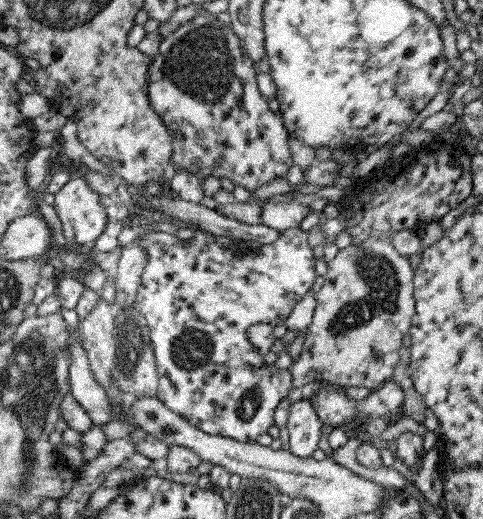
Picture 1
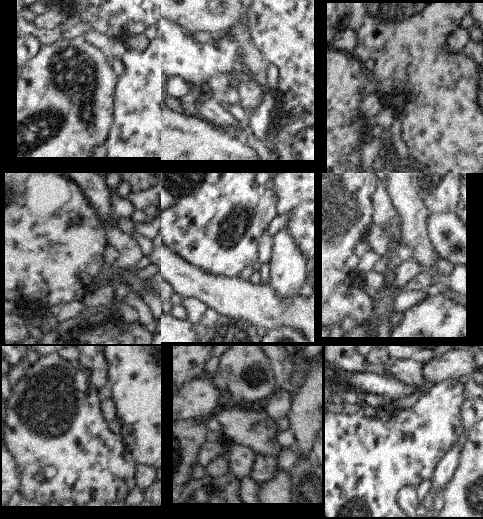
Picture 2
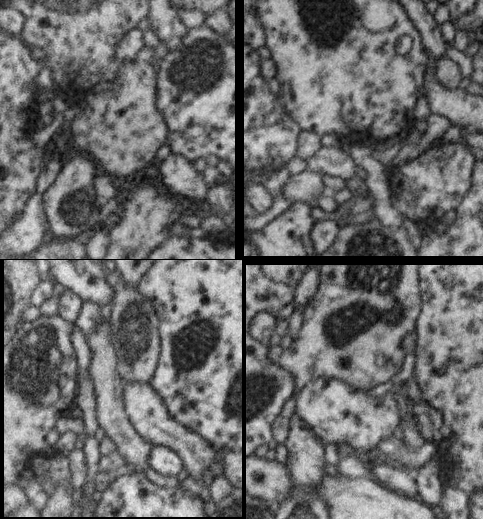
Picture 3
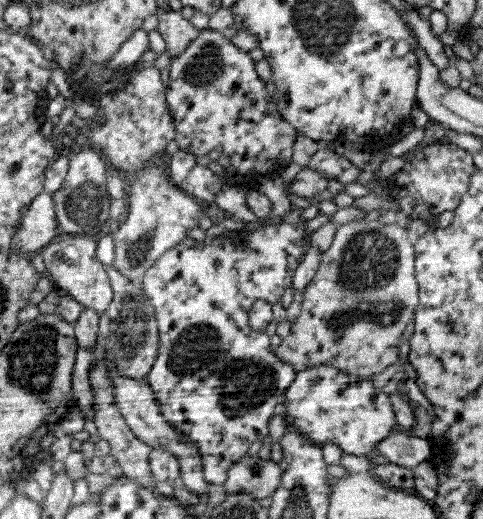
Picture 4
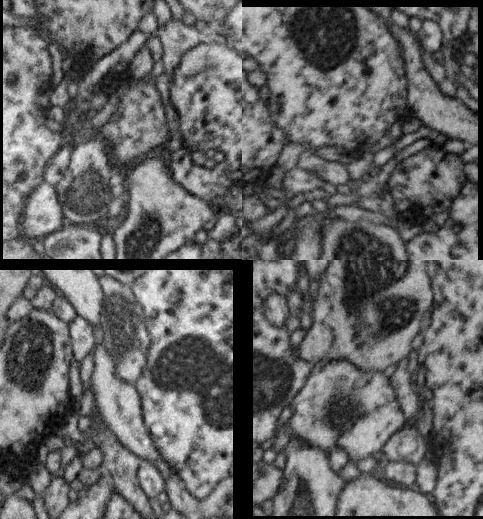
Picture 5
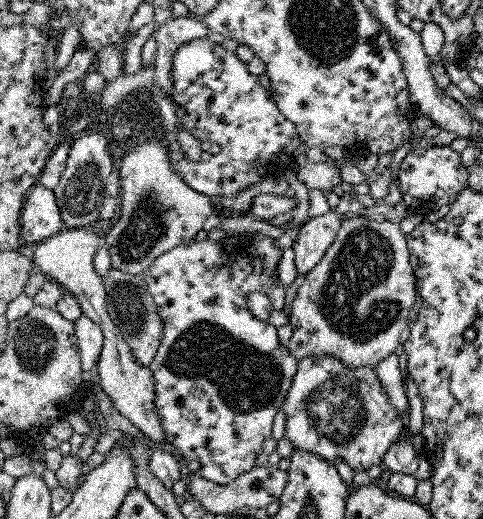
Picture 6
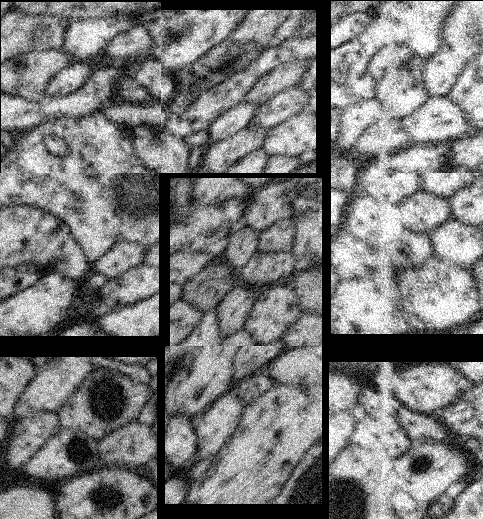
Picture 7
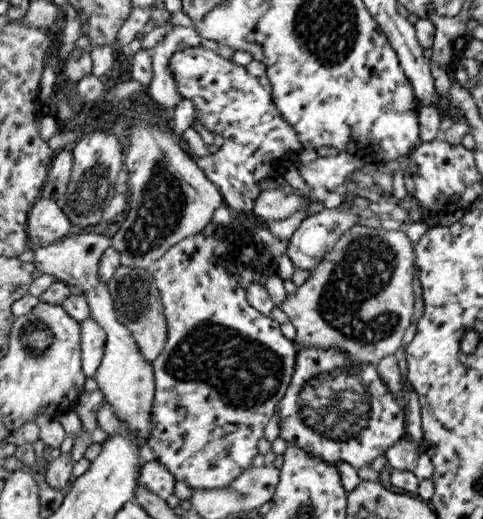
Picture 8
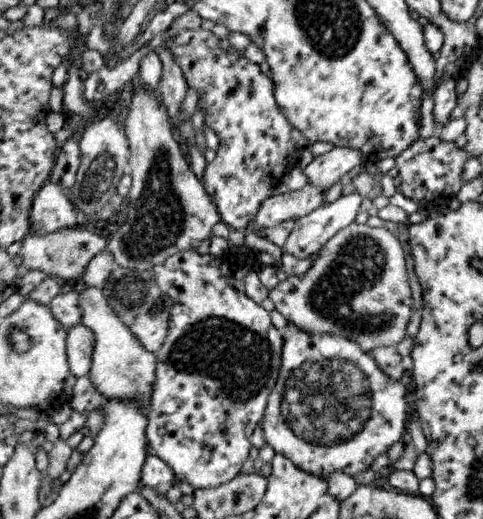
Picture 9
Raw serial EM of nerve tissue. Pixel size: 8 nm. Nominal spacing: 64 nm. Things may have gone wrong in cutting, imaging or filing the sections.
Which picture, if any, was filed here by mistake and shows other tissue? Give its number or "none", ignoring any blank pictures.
7

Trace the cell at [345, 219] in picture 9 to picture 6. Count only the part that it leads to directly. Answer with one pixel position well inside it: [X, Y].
[315, 238]

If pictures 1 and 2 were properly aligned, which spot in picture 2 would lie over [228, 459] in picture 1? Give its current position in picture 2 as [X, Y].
[205, 289]

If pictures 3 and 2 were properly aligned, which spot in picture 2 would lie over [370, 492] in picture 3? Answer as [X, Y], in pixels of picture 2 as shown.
[202, 132]

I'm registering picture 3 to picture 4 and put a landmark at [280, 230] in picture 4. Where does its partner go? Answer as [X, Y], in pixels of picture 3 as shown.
[282, 226]

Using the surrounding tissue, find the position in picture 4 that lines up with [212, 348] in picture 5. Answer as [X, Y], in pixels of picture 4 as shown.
[223, 332]

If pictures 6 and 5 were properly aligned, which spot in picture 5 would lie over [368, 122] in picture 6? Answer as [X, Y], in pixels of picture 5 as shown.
[362, 124]

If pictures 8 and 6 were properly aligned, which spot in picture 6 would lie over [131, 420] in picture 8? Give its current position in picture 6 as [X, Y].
[134, 414]

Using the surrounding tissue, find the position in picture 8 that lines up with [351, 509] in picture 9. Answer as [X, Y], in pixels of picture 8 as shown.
[358, 507]

